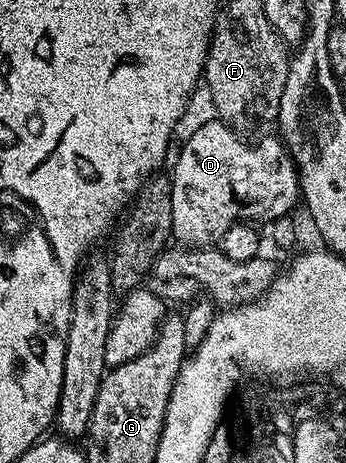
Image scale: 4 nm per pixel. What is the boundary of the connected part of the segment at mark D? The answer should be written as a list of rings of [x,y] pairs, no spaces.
[[[217,120],[214,122],[210,122],[208,124],[204,124],[204,126],[202,128],[200,128],[200,130],[198,132],[192,133],[192,136],[190,139],[183,141],[181,143],[180,148],[182,148],[182,155],[180,155],[179,158],[175,160],[174,174],[172,173],[172,181],[174,184],[174,228],[173,228],[172,234],[175,239],[179,238],[179,240],[182,241],[179,243],[181,243],[181,245],[183,247],[188,248],[188,247],[191,247],[193,244],[201,244],[203,247],[206,247],[206,248],[213,247],[215,244],[221,243],[222,237],[224,236],[224,232],[228,232],[228,228],[232,228],[235,224],[237,224],[237,222],[246,222],[247,220],[254,220],[254,219],[250,219],[250,218],[262,218],[265,216],[266,213],[269,212],[270,209],[274,209],[273,213],[275,215],[283,215],[285,212],[293,211],[294,208],[299,205],[300,200],[299,200],[299,197],[297,196],[297,194],[299,193],[299,190],[300,190],[298,180],[297,180],[297,175],[298,175],[299,169],[294,164],[294,155],[287,151],[285,141],[283,141],[283,139],[281,137],[276,136],[276,137],[274,137],[275,139],[274,138],[262,138],[259,140],[258,143],[252,142],[249,144],[249,146],[246,146],[246,142],[244,139],[241,138],[241,136],[242,136],[242,134],[239,133],[239,131],[237,129],[231,128],[230,126],[228,126],[226,123],[224,123],[221,120]]]

